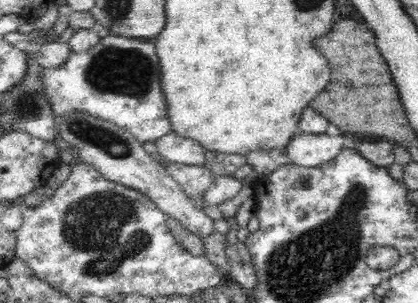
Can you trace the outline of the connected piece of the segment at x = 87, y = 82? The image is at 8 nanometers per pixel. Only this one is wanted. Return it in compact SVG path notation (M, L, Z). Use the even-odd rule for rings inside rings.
M108 34L100 38L89 51L82 54L70 52L60 68L44 68L42 73L44 93L55 110L57 120L70 112L81 111L121 127L135 136L142 144L154 142L172 130L165 94L163 93L161 70L153 42Z

